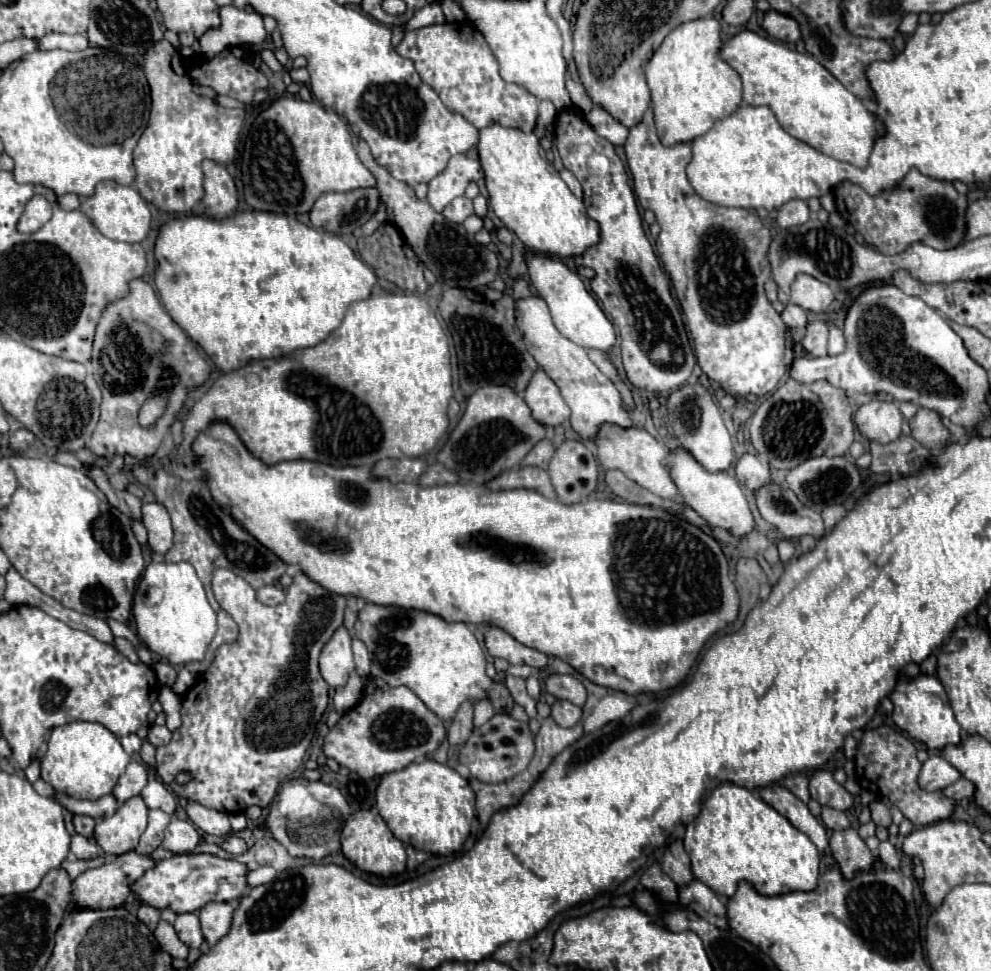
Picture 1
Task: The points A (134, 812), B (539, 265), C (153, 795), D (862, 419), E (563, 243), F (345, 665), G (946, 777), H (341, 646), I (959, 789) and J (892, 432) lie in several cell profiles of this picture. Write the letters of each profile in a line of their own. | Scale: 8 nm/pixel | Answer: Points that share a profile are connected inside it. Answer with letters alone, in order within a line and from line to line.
A
B
C
D J
E
F H
G
I

